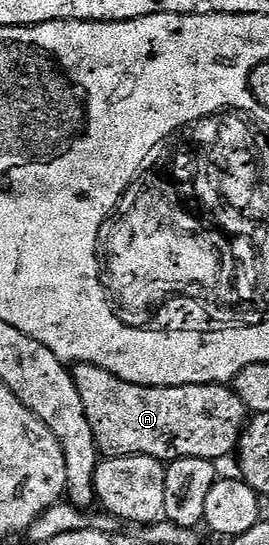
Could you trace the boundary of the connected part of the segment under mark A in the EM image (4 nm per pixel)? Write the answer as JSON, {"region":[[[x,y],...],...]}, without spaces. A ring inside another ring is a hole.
{"region":[[[75,364],[72,368],[76,388],[84,401],[92,434],[96,434],[99,453],[103,457],[151,456],[163,462],[184,458],[204,458],[222,462],[226,455],[237,449],[242,430],[248,423],[244,402],[234,393],[233,387],[224,384],[193,384],[175,388],[141,388],[116,378],[108,370],[95,364]]]}

